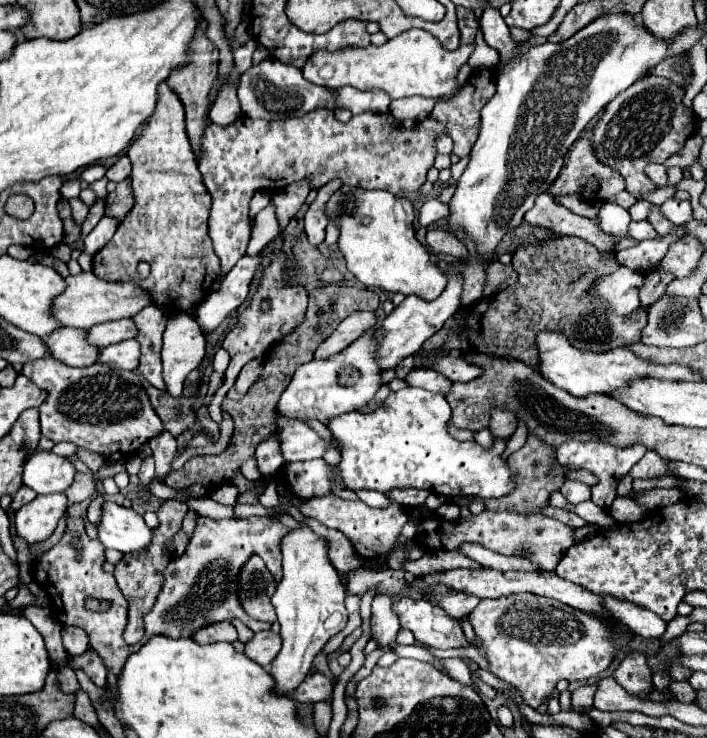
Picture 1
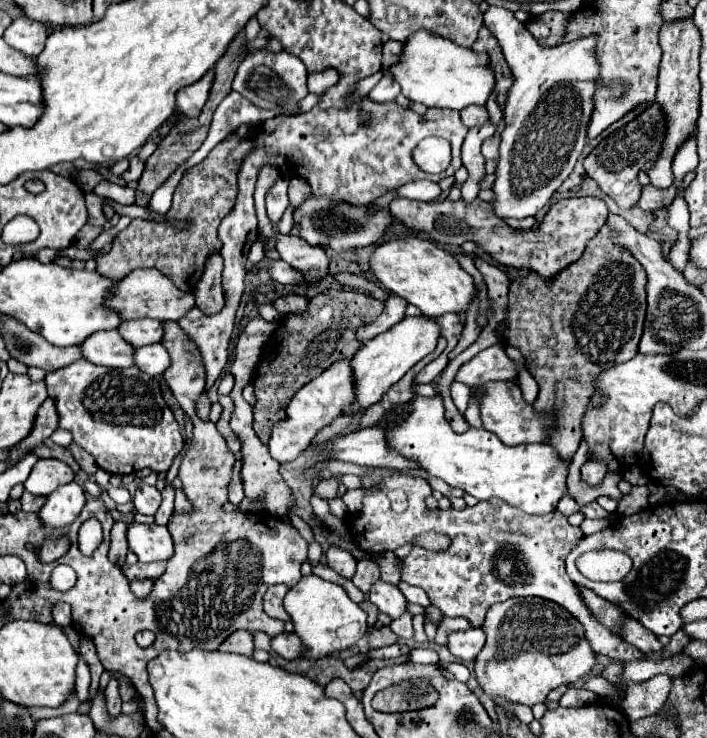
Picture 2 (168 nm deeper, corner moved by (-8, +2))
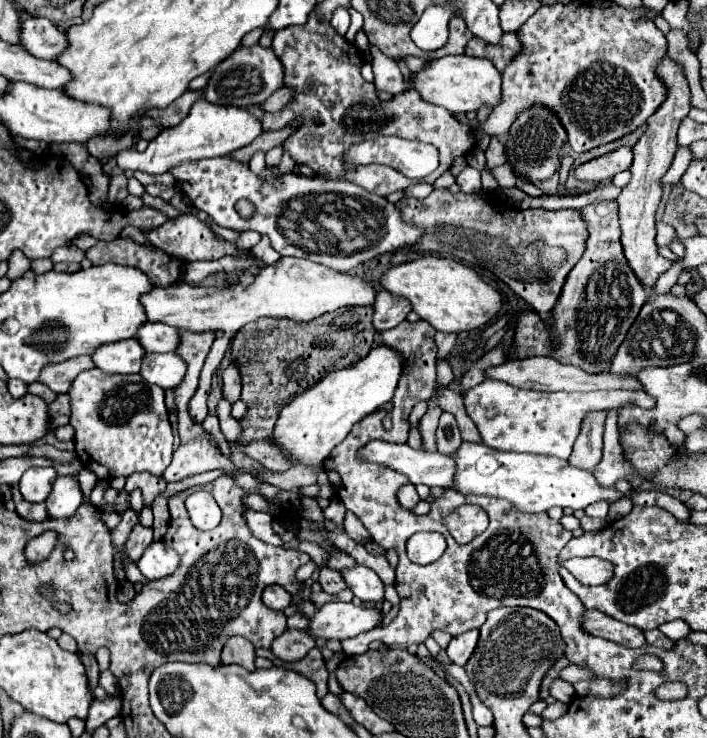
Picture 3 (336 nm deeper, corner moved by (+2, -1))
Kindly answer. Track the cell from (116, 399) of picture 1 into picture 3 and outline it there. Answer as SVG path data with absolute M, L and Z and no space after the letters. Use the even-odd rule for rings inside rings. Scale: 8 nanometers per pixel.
M99 368L81 372L71 390L71 426L75 428L75 452L81 464L101 480L131 476L133 472L151 472L161 476L171 462L173 432L165 408L165 392L145 382L139 374L105 374Z

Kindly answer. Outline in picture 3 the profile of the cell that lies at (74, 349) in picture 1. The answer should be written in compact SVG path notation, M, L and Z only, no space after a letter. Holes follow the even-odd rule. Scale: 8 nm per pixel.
M131 338L99 346L93 352L93 362L105 374L135 374L141 368L143 356L143 346L139 344L139 340Z

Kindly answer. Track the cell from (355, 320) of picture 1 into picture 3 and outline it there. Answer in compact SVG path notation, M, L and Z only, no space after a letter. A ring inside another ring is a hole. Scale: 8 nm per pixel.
M379 290L373 310L373 326L377 328L377 332L383 332L401 324L411 312L411 304L401 296L391 296L391 292L387 290Z

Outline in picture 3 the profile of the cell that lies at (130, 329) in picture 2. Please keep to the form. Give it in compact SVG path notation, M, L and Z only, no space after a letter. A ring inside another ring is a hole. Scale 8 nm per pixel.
M147 322L137 332L137 340L145 348L145 352L175 352L181 338L179 330L161 322Z

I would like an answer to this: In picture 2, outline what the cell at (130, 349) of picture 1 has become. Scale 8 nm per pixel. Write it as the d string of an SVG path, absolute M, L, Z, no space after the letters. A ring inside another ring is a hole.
M147 345L135 349L135 367L149 375L161 375L169 365L169 355L163 345Z

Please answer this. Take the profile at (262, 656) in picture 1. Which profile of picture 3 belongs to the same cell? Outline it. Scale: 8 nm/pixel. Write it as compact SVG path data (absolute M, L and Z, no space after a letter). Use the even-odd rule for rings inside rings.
M287 628L271 644L273 654L277 658L281 658L281 660L287 660L287 662L301 660L311 648L315 648L313 636L309 632L305 632L305 630L291 630L291 628Z

